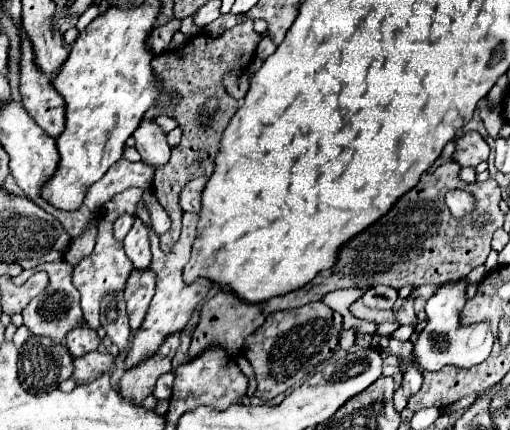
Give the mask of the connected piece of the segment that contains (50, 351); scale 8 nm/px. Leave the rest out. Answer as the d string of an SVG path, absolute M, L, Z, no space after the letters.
M30 337L22 347L18 355L18 375L20 383L26 391L32 393L48 393L52 389L58 389L58 385L66 379L70 379L74 373L74 359L68 353L64 345L54 343L50 337Z

